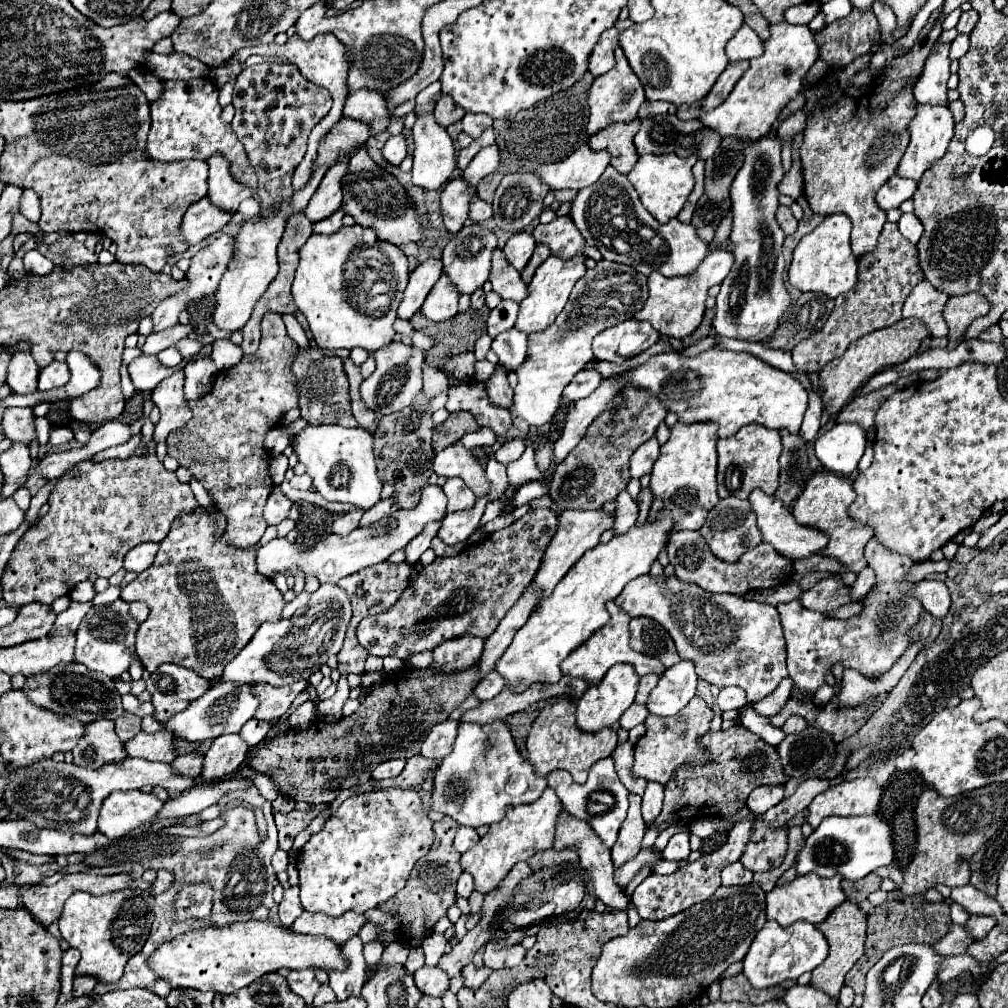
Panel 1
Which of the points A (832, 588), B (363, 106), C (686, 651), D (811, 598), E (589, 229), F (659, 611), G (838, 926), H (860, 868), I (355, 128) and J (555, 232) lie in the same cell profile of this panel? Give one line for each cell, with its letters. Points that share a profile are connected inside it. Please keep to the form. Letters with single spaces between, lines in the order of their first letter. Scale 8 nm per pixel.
A D
B
C F
E
G
H
I
J

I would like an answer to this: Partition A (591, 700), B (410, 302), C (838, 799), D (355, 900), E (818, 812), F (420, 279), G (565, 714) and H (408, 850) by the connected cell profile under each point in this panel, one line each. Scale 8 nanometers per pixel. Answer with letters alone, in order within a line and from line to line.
A
B F
C E
D H
G

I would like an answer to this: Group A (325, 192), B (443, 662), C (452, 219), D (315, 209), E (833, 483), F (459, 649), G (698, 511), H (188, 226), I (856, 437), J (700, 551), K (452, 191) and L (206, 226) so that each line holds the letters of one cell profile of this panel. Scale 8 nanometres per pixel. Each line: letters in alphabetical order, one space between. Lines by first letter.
A D
B F
C K
E
G
H L
I
J

